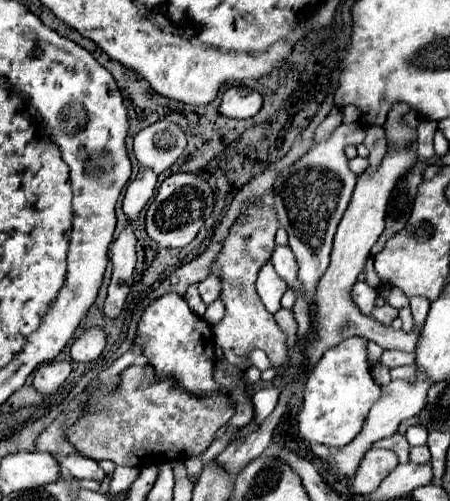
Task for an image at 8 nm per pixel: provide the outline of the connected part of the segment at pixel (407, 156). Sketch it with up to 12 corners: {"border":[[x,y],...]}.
{"border":[[388,146],[358,176],[316,304],[310,366],[350,336],[416,352],[418,332],[380,326],[350,300],[384,230],[396,182],[418,162]]}

